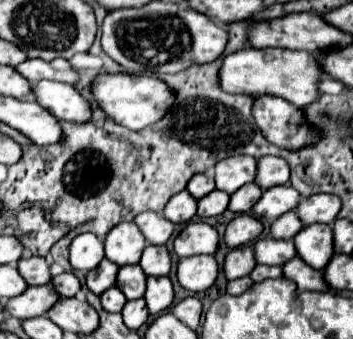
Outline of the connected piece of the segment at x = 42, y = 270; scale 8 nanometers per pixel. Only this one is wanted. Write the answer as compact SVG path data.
M21 258L19 262L19 274L27 280L29 286L43 286L51 282L51 272L49 272L49 262L45 258Z

